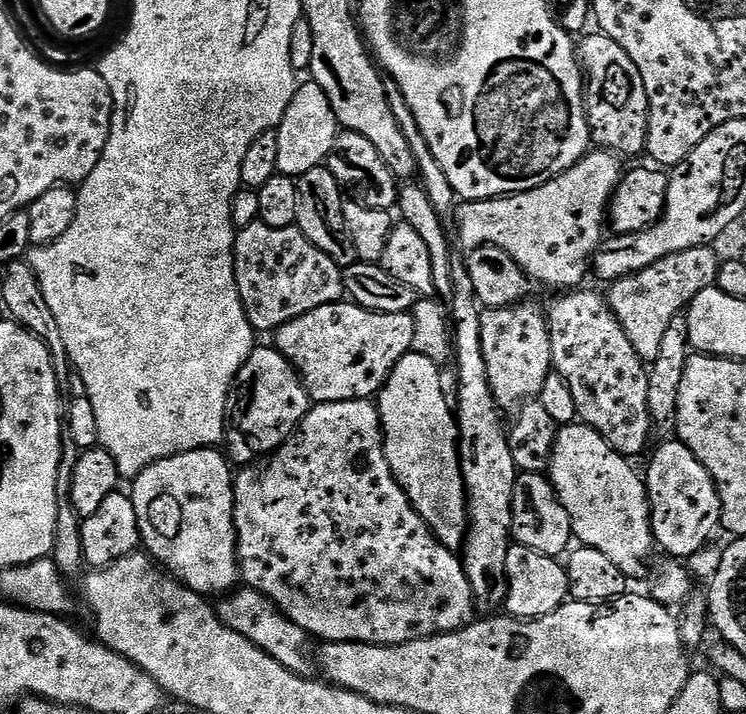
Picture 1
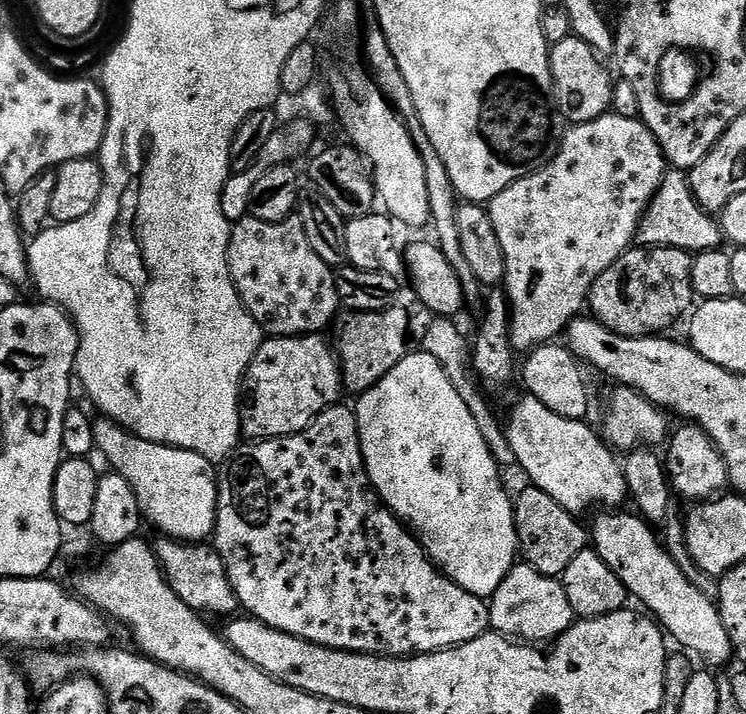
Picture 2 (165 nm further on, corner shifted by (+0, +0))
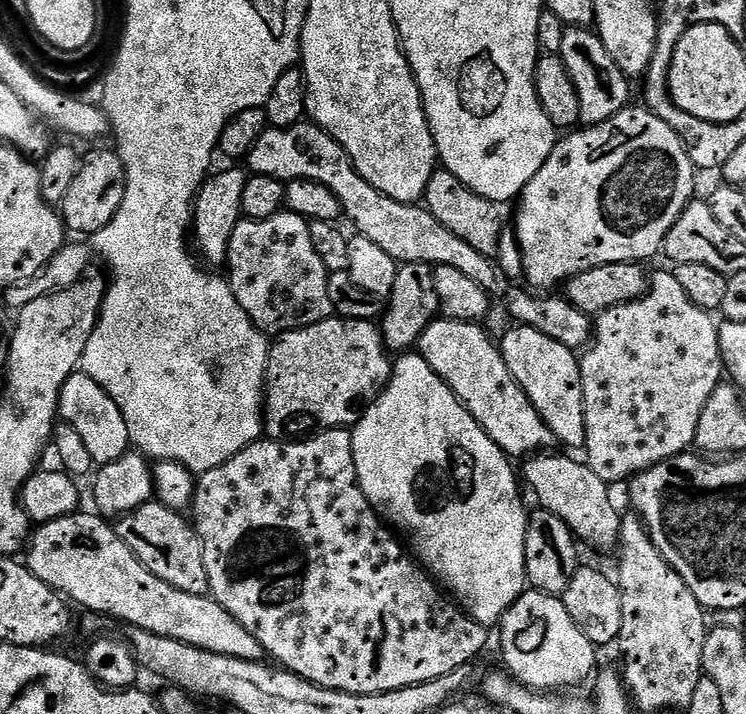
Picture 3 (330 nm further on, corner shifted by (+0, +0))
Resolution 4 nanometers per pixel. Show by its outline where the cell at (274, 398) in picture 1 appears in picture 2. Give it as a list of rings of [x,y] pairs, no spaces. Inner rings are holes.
[[[320,334],[311,336],[274,336],[265,339],[254,354],[240,383],[240,431],[248,442],[273,440],[283,436],[293,436],[306,430],[312,421],[329,406],[341,403],[342,377],[340,361],[333,345],[324,341]]]

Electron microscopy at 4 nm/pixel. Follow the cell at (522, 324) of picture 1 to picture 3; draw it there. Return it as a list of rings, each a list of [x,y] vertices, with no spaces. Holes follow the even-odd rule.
[[[639,107],[623,108],[614,118],[581,127],[569,140],[561,139],[542,170],[520,193],[514,231],[522,250],[524,274],[533,289],[555,289],[555,284],[563,285],[572,276],[603,264],[648,262],[651,256],[659,257],[666,234],[697,195],[698,170],[690,162],[682,138],[647,107]]]

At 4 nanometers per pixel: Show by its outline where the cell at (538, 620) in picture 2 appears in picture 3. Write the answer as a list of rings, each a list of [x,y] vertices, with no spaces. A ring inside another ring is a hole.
[[[525,590],[516,599],[514,606],[510,606],[510,610],[506,610],[506,614],[500,619],[498,631],[500,631],[500,652],[504,655],[503,667],[510,673],[512,679],[525,688],[572,690],[583,676],[593,675],[592,667],[596,664],[597,645],[592,644],[590,638],[586,638],[586,634],[578,630],[578,626],[574,626],[574,618],[570,618],[561,597]]]

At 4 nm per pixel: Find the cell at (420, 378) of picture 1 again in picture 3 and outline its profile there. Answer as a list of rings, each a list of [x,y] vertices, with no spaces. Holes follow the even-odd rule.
[[[404,354],[392,365],[392,376],[388,384],[377,396],[376,401],[364,412],[364,417],[351,429],[352,453],[354,454],[354,466],[358,474],[358,482],[362,486],[362,494],[372,503],[372,507],[380,513],[381,517],[393,529],[404,531],[403,539],[410,549],[411,555],[451,595],[455,603],[459,604],[469,616],[485,626],[499,625],[500,619],[514,606],[516,599],[526,590],[528,575],[526,574],[526,530],[528,529],[529,509],[524,509],[524,500],[520,497],[521,485],[518,483],[518,472],[512,469],[513,461],[504,455],[496,443],[478,426],[478,422],[464,409],[464,403],[452,393],[452,388],[434,374],[434,370],[418,354]]]

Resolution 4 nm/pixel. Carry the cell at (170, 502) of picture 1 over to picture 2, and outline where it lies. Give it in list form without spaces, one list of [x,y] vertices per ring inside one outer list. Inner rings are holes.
[[[107,418],[95,421],[94,442],[96,452],[104,455],[109,464],[107,467],[130,482],[130,490],[134,490],[134,498],[138,498],[143,519],[147,523],[149,520],[160,534],[185,542],[204,542],[213,535],[218,491],[213,461],[179,446],[138,438],[115,420]]]

